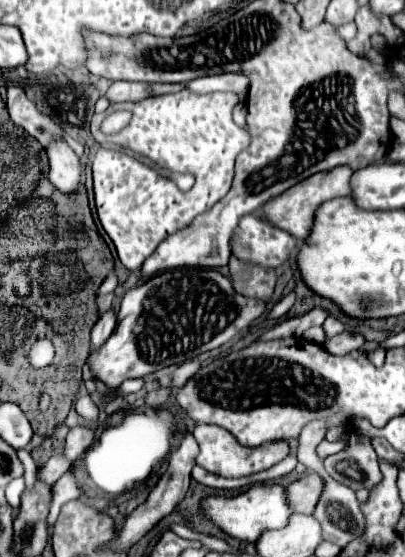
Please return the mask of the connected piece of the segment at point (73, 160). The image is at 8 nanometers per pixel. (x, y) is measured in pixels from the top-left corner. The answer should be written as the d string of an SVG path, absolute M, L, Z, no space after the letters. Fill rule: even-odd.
M52 139L46 145L50 161L50 181L64 193L74 193L80 181L80 159L64 139Z

